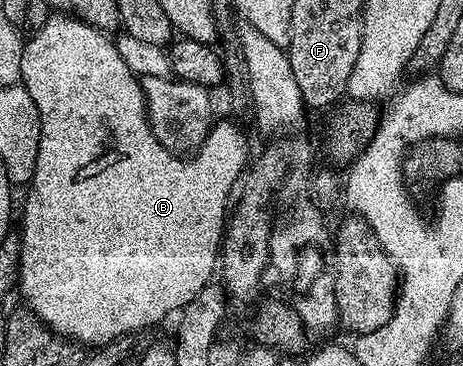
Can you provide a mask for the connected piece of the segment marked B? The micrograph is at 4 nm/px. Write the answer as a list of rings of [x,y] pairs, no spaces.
[[[51,16],[39,30],[33,31],[34,38],[25,43],[22,48],[21,85],[36,100],[36,108],[40,112],[42,135],[40,136],[40,152],[36,156],[36,172],[32,176],[26,198],[26,207],[22,210],[22,230],[20,237],[20,264],[16,275],[16,286],[26,297],[25,305],[55,334],[71,339],[90,348],[101,348],[109,343],[125,339],[125,334],[134,334],[145,326],[154,326],[162,322],[170,313],[181,311],[201,289],[212,282],[216,267],[220,262],[220,247],[222,236],[228,221],[228,206],[230,189],[235,189],[236,183],[243,177],[248,163],[251,161],[250,142],[246,134],[234,122],[213,123],[210,134],[202,142],[198,151],[185,161],[179,155],[173,154],[156,136],[146,119],[146,97],[142,91],[141,81],[120,60],[115,39],[109,33],[89,26],[73,16]]]

